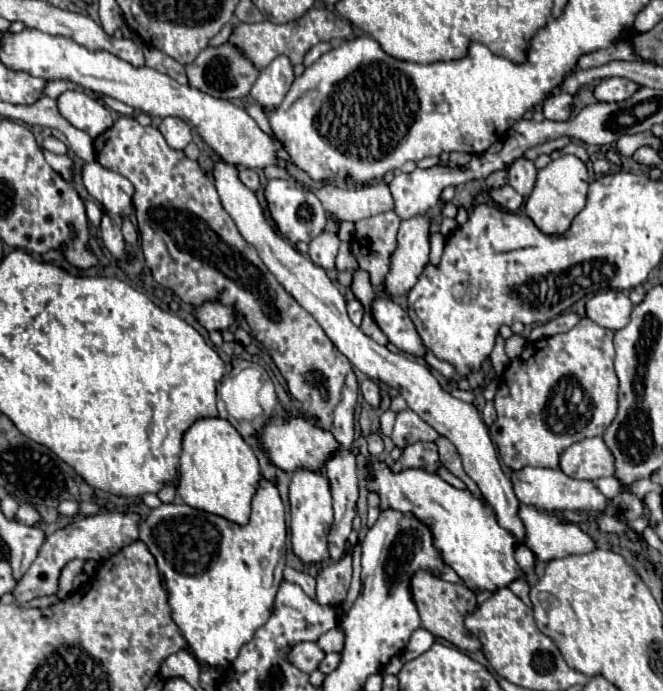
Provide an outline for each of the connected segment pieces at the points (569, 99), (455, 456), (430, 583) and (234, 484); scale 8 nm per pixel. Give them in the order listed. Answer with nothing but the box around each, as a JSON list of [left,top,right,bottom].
[[543,91,573,121],[435,437,481,497],[411,569,481,651],[177,417,261,525]]

